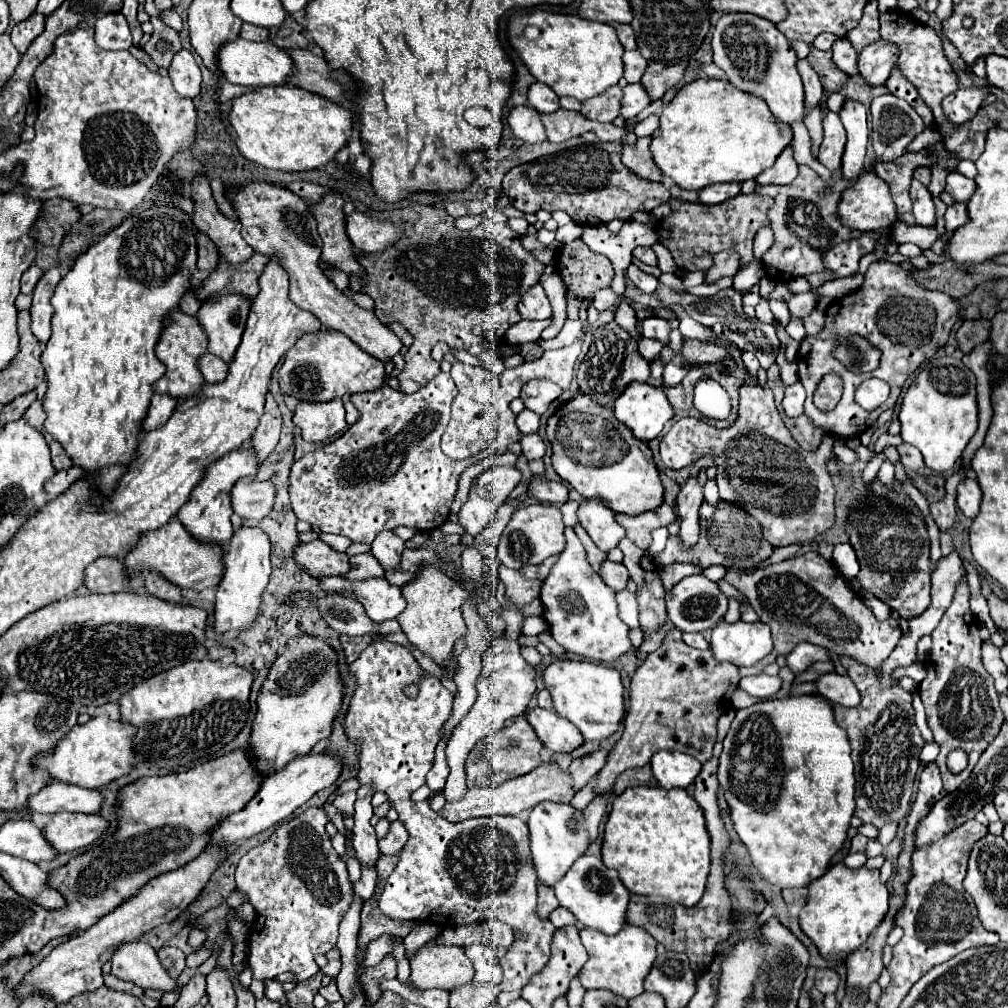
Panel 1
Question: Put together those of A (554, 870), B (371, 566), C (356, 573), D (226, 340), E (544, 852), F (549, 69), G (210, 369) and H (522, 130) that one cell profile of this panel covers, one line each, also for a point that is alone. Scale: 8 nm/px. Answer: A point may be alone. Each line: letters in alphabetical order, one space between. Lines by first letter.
A E
B C
D
F
G
H

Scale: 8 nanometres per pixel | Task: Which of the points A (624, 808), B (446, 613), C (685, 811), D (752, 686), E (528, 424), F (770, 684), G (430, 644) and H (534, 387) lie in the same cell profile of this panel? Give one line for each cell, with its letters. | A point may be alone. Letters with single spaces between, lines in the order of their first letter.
A C
B G
D F
E
H

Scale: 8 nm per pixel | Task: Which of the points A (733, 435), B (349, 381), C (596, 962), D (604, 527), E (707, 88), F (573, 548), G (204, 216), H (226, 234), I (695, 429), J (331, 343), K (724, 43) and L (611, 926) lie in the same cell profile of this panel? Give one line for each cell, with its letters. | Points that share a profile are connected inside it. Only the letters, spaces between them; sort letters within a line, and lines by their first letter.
A I
B J
C
D
E
F
G H
K
L

